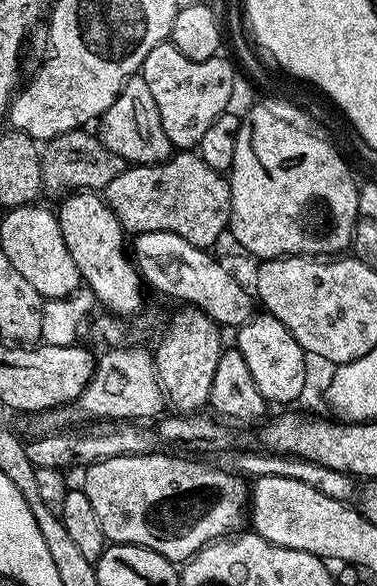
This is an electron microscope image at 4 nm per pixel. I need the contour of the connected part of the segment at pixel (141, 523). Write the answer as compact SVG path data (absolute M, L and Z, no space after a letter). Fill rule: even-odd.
M160 454L123 455L89 463L82 490L86 497L90 497L90 505L98 516L98 525L102 525L105 540L145 547L180 565L197 555L203 547L231 536L237 530L235 527L239 525L240 517L246 513L248 491L241 476L232 475L211 462L195 463L192 459Z

